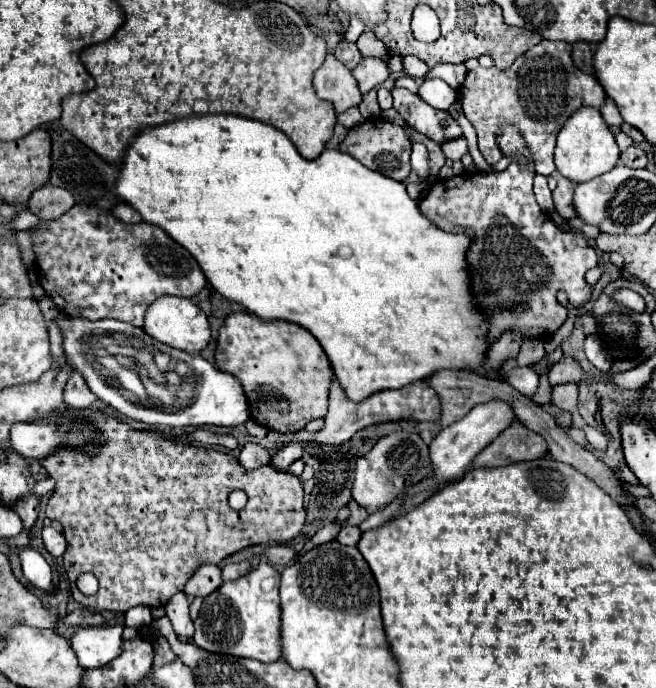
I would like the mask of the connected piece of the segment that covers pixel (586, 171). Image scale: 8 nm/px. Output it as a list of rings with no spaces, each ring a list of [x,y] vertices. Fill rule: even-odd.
[[[596,109],[576,111],[558,133],[556,169],[560,171],[562,177],[570,179],[572,183],[584,183],[584,181],[604,175],[618,163],[618,157],[620,157],[620,149],[614,141],[614,135],[610,133],[600,111],[596,111]]]

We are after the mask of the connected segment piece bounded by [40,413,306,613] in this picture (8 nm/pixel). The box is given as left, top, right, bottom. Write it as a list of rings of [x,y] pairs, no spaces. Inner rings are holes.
[[[92,413],[90,415],[94,425],[98,429],[104,431],[104,445],[98,449],[98,455],[96,457],[86,457],[84,453],[78,453],[78,451],[72,451],[72,449],[62,449],[62,451],[56,451],[54,455],[46,457],[44,461],[40,461],[46,471],[50,473],[50,477],[56,481],[56,487],[54,487],[54,493],[46,505],[46,517],[52,519],[52,521],[58,521],[64,529],[64,537],[68,541],[68,549],[64,553],[64,569],[66,569],[66,575],[70,579],[70,585],[72,585],[72,597],[86,605],[86,607],[92,607],[92,609],[100,609],[100,611],[116,611],[116,613],[124,613],[128,611],[130,607],[136,607],[136,605],[148,605],[148,607],[162,607],[170,601],[170,597],[178,591],[182,591],[186,579],[192,575],[192,571],[196,569],[196,565],[200,561],[210,561],[210,563],[220,563],[224,557],[248,547],[248,545],[256,545],[256,543],[288,543],[292,541],[302,525],[304,525],[304,505],[302,505],[302,483],[296,475],[288,473],[288,471],[276,471],[272,465],[262,465],[254,471],[248,471],[240,465],[238,457],[234,457],[232,453],[228,451],[216,451],[216,449],[208,449],[208,447],[194,447],[194,445],[178,445],[178,443],[172,443],[168,437],[162,437],[160,433],[152,433],[152,431],[140,431],[140,429],[134,429],[130,427],[128,423],[122,423],[110,415],[104,415],[104,413]],[[234,489],[244,489],[246,495],[248,495],[248,503],[242,511],[232,511],[230,505],[228,505],[228,493],[234,491]],[[82,573],[92,573],[96,575],[96,579],[100,581],[100,589],[96,595],[82,595],[76,587],[76,579],[82,575]]]

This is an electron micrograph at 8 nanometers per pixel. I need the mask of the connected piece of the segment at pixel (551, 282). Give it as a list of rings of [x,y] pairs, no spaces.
[[[504,127],[498,133],[498,146],[504,155],[520,153],[530,165],[522,167],[518,163],[510,163],[500,173],[466,173],[454,177],[450,183],[436,181],[426,197],[420,199],[420,211],[426,219],[436,223],[436,227],[448,233],[464,233],[470,237],[470,247],[466,253],[468,273],[470,273],[470,291],[472,299],[478,305],[480,313],[488,323],[488,345],[492,345],[506,331],[520,331],[522,337],[528,339],[546,339],[554,335],[560,325],[566,321],[570,309],[580,309],[590,301],[592,287],[586,283],[584,275],[588,269],[598,265],[596,249],[576,231],[560,231],[550,219],[544,217],[540,207],[536,205],[532,193],[532,155],[526,151],[526,143],[516,127]]]

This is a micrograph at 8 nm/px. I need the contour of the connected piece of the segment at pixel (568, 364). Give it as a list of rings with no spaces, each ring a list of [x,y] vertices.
[[[562,357],[562,361],[558,361],[552,369],[550,369],[550,373],[548,373],[548,381],[550,381],[550,385],[554,387],[554,385],[558,385],[558,383],[568,383],[568,381],[581,381],[588,377],[582,369],[580,369],[580,365],[574,361],[574,359],[570,359],[570,357]]]

